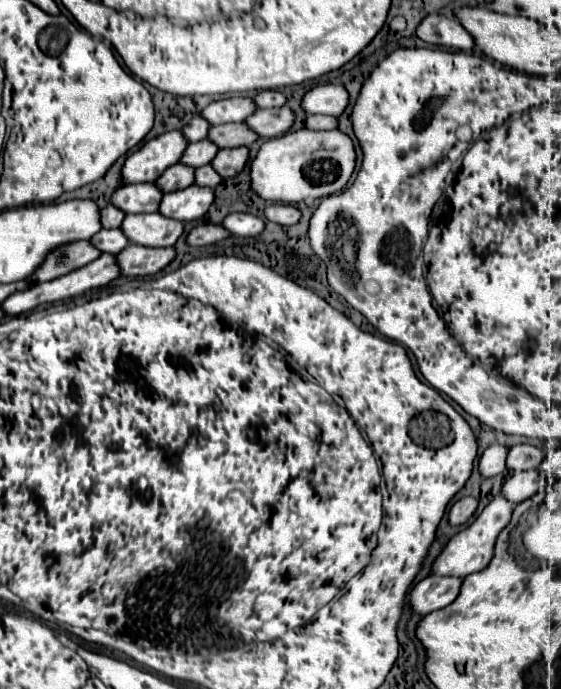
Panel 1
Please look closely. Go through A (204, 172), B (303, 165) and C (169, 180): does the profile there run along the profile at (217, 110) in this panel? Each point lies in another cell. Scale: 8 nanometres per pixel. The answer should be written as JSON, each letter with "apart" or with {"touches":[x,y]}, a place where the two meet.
{"A":"apart","B":"apart","C":"apart"}

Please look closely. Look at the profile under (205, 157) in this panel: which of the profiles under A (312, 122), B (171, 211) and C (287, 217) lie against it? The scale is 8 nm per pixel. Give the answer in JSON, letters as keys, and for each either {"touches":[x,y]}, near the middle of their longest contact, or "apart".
{"A":"apart","B":"apart","C":"apart"}

